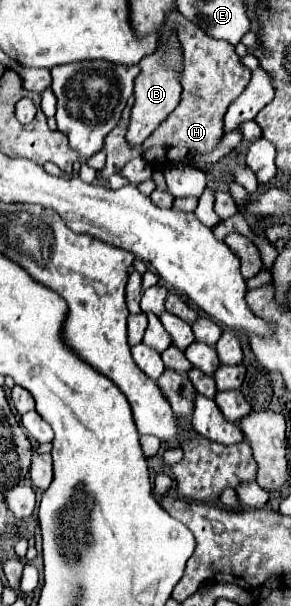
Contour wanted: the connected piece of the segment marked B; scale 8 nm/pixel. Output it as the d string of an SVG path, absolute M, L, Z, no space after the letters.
M171 35L167 45L159 41L159 47L153 55L145 57L141 63L141 75L135 81L135 105L131 109L131 123L127 129L127 143L137 147L141 145L157 127L159 123L177 107L181 99L181 85L179 85L179 71L181 71L181 49L177 37Z

